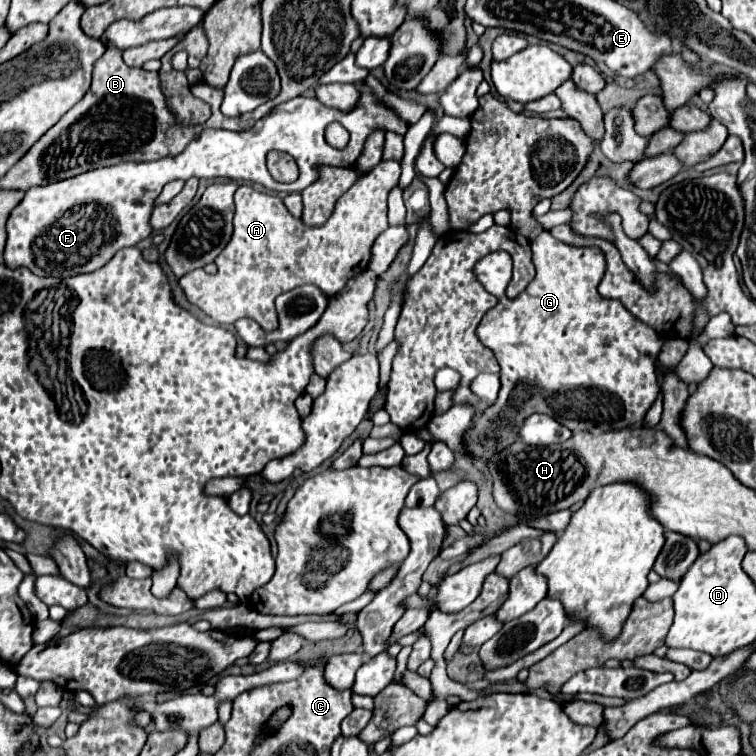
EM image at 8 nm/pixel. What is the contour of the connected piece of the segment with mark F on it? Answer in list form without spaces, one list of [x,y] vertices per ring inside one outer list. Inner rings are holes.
[[[366,83],[358,85],[358,91],[360,99],[356,109],[348,113],[326,107],[318,103],[318,99],[294,97],[276,105],[266,117],[258,119],[254,127],[246,131],[234,133],[210,127],[202,129],[176,157],[164,157],[150,163],[118,163],[114,167],[86,171],[74,179],[50,183],[46,187],[32,187],[8,217],[4,265],[10,269],[26,267],[40,277],[60,277],[68,265],[70,277],[104,267],[116,251],[136,245],[152,235],[154,229],[150,227],[150,215],[154,201],[162,193],[162,187],[174,179],[228,177],[234,181],[262,183],[270,191],[300,193],[304,187],[318,181],[318,169],[322,165],[354,167],[372,131],[394,131],[398,135],[408,131],[408,125],[388,105],[378,101]],[[332,121],[342,123],[350,133],[350,141],[344,149],[334,149],[324,139],[324,131]],[[270,151],[286,151],[294,157],[300,169],[300,177],[294,183],[278,183],[272,179],[266,169],[266,155]]]

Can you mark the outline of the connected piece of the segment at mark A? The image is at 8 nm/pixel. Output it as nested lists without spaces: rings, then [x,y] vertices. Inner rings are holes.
[[[398,161],[378,163],[336,201],[334,213],[320,227],[310,227],[292,217],[284,207],[282,197],[242,185],[234,195],[234,235],[216,259],[218,273],[208,275],[204,269],[194,269],[180,277],[180,287],[190,303],[198,305],[220,325],[232,325],[238,319],[248,317],[266,333],[274,331],[278,327],[274,299],[280,293],[312,283],[332,297],[346,287],[350,275],[368,267],[372,243],[380,231],[388,227],[386,199],[398,185],[400,173],[402,169]]]

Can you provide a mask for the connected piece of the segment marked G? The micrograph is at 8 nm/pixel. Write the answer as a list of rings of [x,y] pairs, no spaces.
[[[548,231],[532,239],[530,247],[536,277],[516,299],[500,297],[498,305],[482,317],[476,331],[478,339],[494,351],[500,363],[502,387],[498,399],[478,415],[464,433],[464,451],[474,459],[488,461],[510,447],[520,437],[520,427],[532,413],[550,415],[570,431],[606,433],[642,423],[660,393],[656,363],[664,337],[652,327],[638,323],[618,301],[598,295],[596,287],[606,265],[602,253],[594,247],[578,249],[558,243]]]

